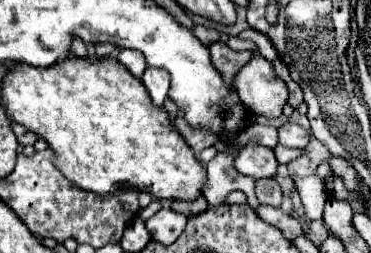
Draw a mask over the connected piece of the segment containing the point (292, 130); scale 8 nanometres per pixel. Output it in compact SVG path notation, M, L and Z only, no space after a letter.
M287 122L285 126L279 128L279 142L283 146L289 146L289 148L303 148L307 146L311 140L311 134L299 126L299 124L293 124L293 122Z

